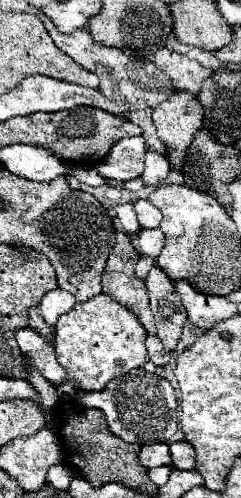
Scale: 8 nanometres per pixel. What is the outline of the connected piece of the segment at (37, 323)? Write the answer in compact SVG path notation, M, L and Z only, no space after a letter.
M32 307L32 309L30 309L30 327L32 327L32 329L36 329L36 331L40 331L40 333L42 333L42 335L46 335L46 337L50 337L50 335L52 335L52 329L50 329L50 327L46 327L46 323L44 323L42 315L38 313L38 307Z

